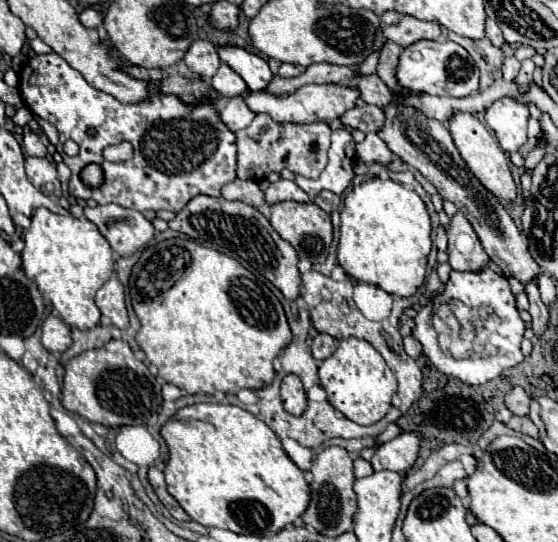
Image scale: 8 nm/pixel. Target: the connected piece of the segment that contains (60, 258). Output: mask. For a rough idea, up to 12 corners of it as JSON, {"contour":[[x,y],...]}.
{"contour":[[36,209],[22,269],[76,329],[114,273],[88,219]]}

